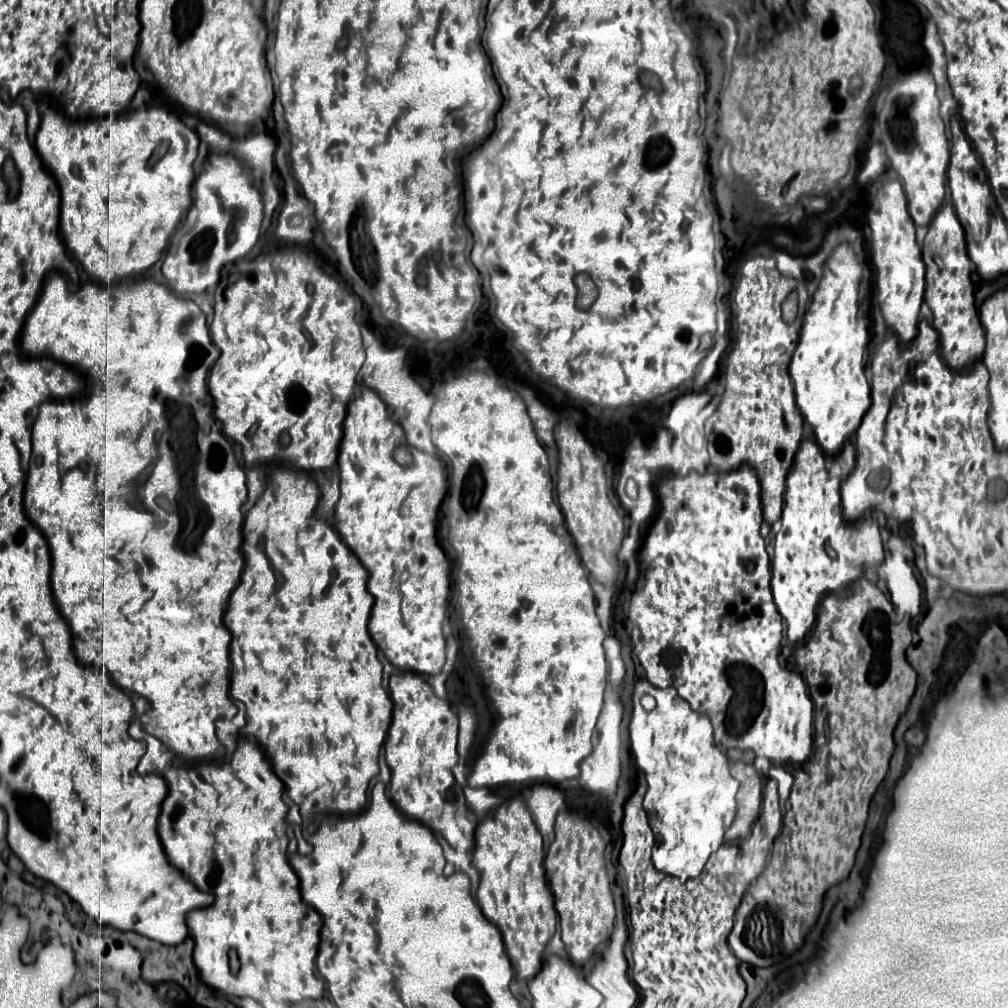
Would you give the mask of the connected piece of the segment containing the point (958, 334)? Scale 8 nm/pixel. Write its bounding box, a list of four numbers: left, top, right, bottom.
[922,205,986,371]

